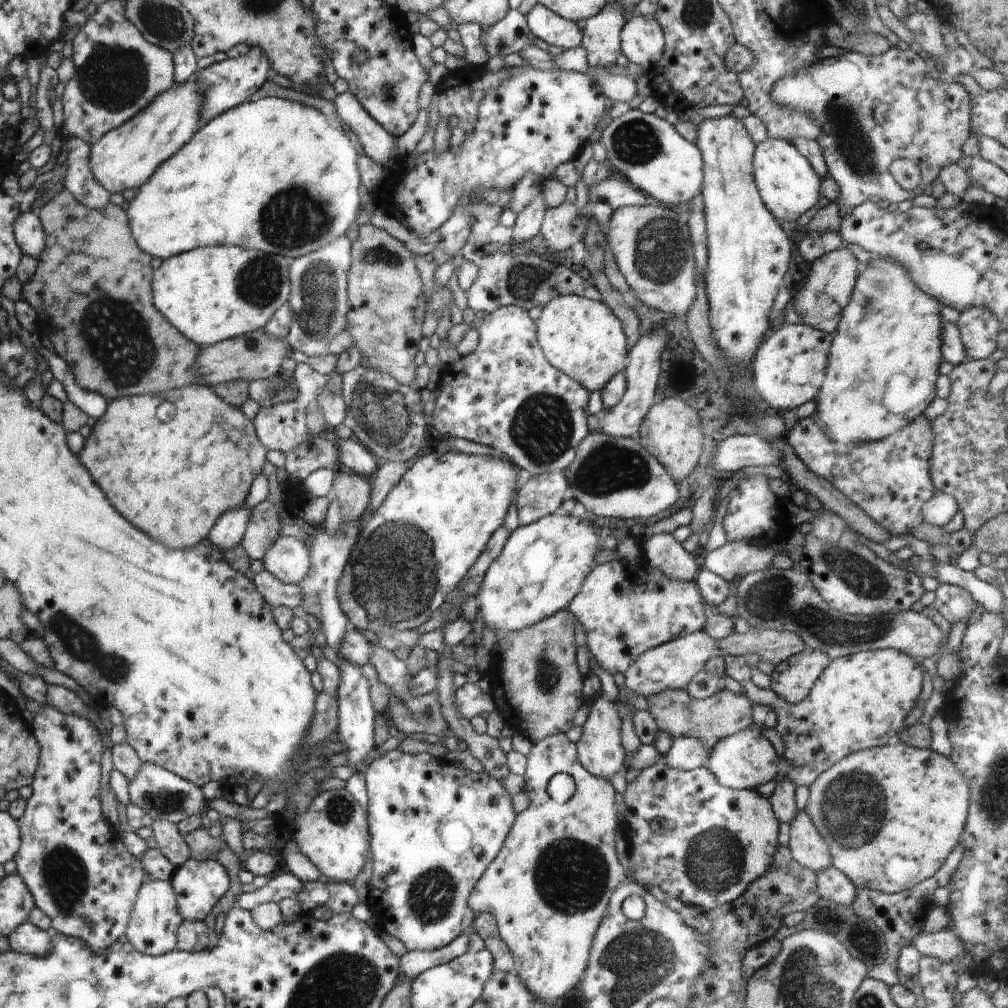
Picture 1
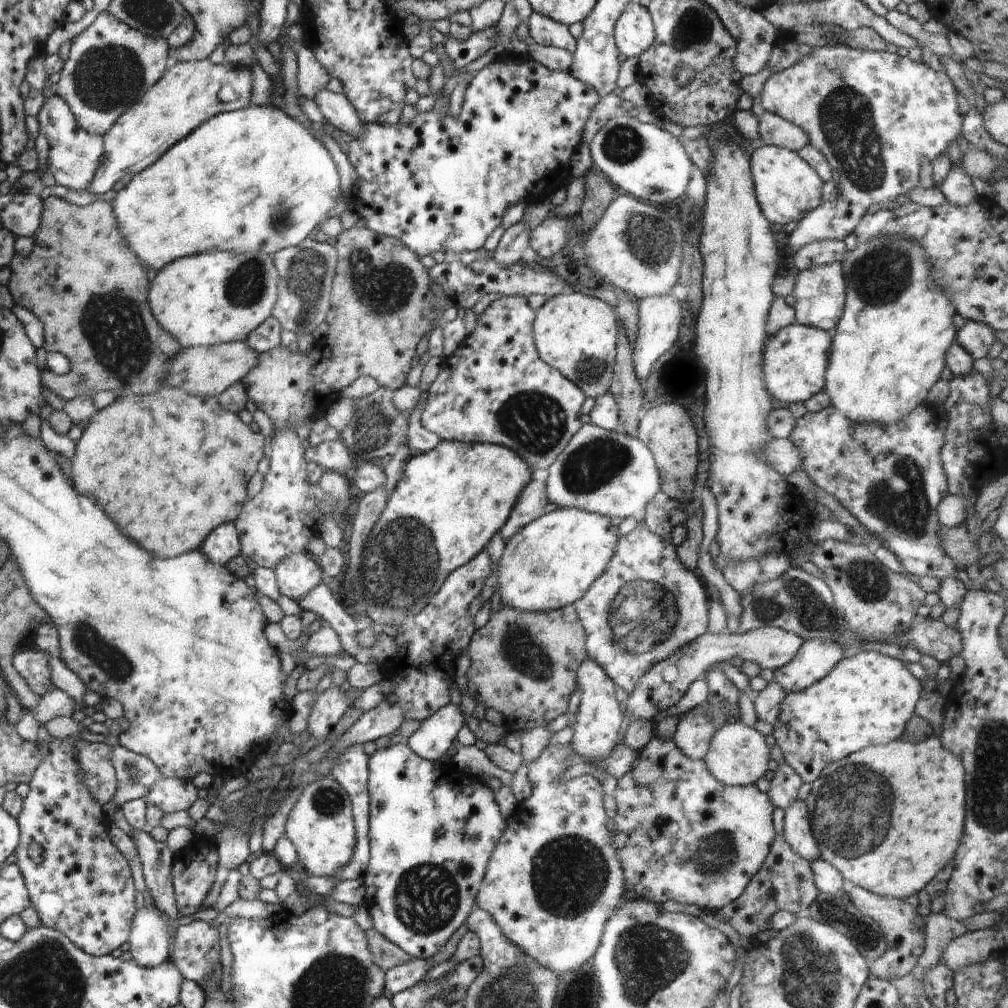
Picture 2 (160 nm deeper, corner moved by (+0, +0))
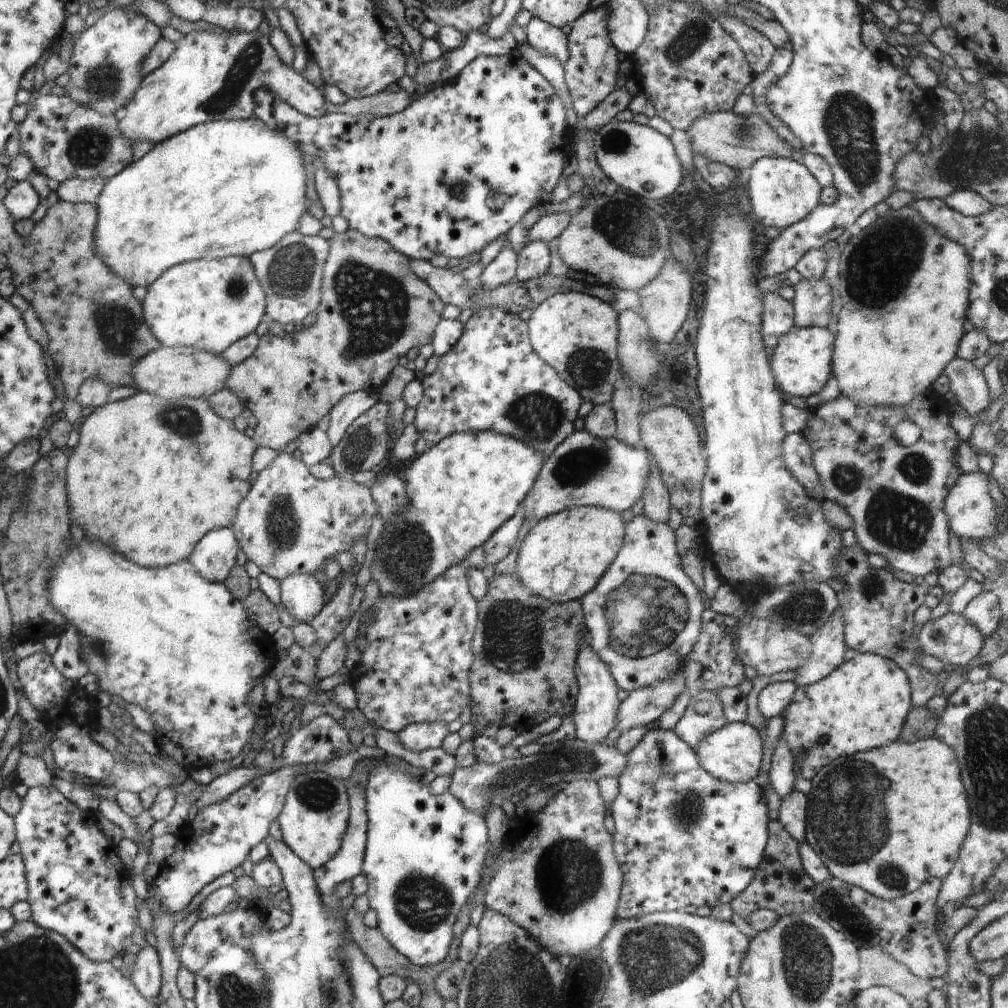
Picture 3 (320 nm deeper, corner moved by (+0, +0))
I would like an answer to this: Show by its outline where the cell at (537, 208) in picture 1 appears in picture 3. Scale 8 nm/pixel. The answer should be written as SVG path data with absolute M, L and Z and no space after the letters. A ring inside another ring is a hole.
M508 245L508 248L501 250L478 277L481 286L486 290L492 290L509 283L515 276L517 264L518 255Z

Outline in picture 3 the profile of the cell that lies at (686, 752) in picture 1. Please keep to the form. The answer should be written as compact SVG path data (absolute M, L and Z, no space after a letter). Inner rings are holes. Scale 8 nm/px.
M700 691L694 693L686 712L676 723L673 731L690 748L694 748L700 740L716 732L727 722L721 698L714 691Z

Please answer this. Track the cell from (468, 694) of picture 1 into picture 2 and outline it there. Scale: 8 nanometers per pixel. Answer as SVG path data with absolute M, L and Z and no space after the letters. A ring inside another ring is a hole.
M451 702L425 718L405 743L423 759L444 762L448 748L457 745L458 731L465 725L460 706Z

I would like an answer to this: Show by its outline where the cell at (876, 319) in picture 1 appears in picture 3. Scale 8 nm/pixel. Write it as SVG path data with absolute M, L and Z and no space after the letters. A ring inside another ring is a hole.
M912 206L902 207L899 210L892 208L887 211L887 214L880 215L877 221L869 227L861 230L857 235L854 235L845 246L841 249L841 257L839 261L839 276L836 284L837 294L841 300L840 310L831 322L827 329L834 335L834 348L832 357L832 376L837 378L841 394L851 398L854 402L863 405L886 405L894 408L901 408L910 399L922 392L930 391L932 384L946 365L957 356L957 350L963 337L964 320L967 319L967 310L969 307L969 294L971 286L971 258L966 252L966 249L957 242L950 240L948 237L941 235L937 228L934 228L930 223L926 222L917 210Z

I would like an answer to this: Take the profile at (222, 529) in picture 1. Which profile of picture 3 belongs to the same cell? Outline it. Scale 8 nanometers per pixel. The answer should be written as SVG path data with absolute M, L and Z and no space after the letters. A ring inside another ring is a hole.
M232 528L214 529L194 547L188 560L204 580L223 583L236 564L238 548L240 545Z

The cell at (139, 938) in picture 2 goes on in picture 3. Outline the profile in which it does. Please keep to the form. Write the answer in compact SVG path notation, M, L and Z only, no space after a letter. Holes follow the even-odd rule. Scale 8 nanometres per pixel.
M148 944L147 948L137 948L136 961L132 966L130 978L136 985L138 992L151 1001L154 1005L159 1004L161 993L161 964L157 950Z

